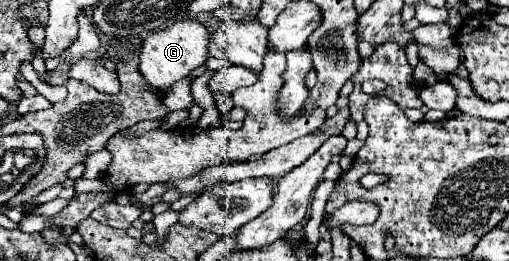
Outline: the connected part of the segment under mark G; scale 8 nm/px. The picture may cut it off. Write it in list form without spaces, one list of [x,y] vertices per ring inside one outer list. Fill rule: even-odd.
[[[185,18],[175,24],[171,24],[165,30],[157,30],[149,34],[141,44],[141,56],[139,56],[139,70],[149,80],[149,84],[157,90],[167,90],[177,80],[189,76],[195,68],[203,66],[209,58],[209,42],[211,32],[209,28],[199,22],[197,18]]]

